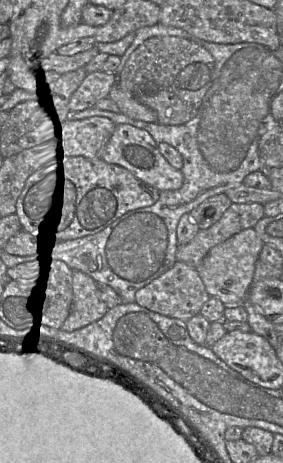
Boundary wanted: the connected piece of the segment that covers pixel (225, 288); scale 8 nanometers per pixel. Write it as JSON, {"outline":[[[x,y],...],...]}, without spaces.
{"outline":[[[249,228],[214,246],[197,267],[209,295],[219,298],[226,306],[243,305],[263,245],[256,231]]]}

